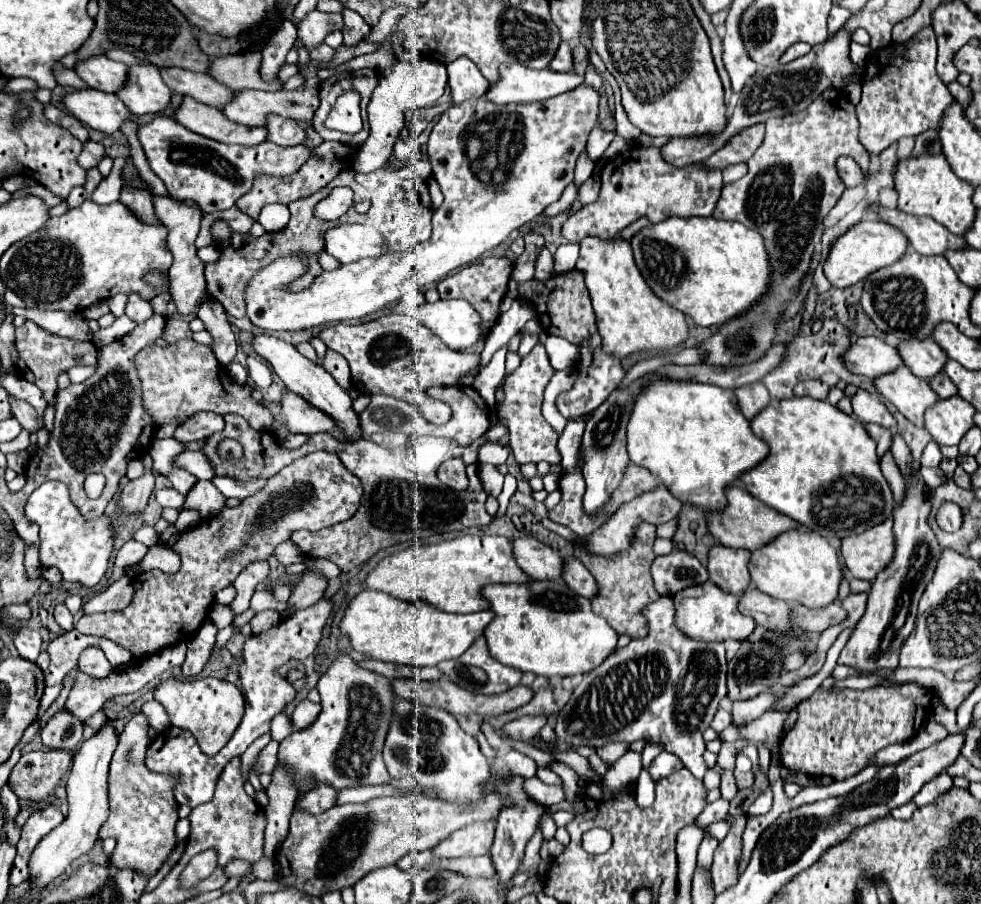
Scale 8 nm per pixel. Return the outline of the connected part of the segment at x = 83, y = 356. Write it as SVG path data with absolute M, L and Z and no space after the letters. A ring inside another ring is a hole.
M26 321L22 327L16 329L16 349L18 349L16 373L20 373L20 377L24 377L26 381L32 381L36 387L40 387L48 405L54 405L56 377L62 371L74 365L94 365L96 363L96 349L92 343L80 343L80 341L70 341L70 339L52 335L40 329L32 321ZM74 357L80 357L80 359L74 359Z

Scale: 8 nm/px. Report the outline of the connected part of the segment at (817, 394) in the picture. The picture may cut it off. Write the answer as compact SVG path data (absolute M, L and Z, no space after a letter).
M802 381L794 387L794 395L796 397L814 397L814 399L826 399L828 397L828 385L824 385L822 381Z

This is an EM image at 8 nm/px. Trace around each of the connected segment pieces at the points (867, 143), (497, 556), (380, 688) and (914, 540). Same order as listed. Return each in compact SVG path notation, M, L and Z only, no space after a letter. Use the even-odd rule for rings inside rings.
M932 27L914 35L904 47L906 51L898 57L892 57L890 51L876 51L866 61L862 99L856 105L856 115L860 123L858 139L870 155L880 155L880 151L902 137L916 137L926 129L940 129L944 109L956 101L936 73L936 37Z
M462 535L438 545L411 546L382 559L366 577L366 589L384 591L402 601L428 601L448 613L476 613L490 607L482 597L482 587L490 583L530 583L532 579L518 567L512 541L490 535Z
M338 651L332 665L318 681L322 713L308 729L292 733L280 743L278 763L284 763L294 773L298 789L310 775L316 777L316 785L330 783L338 791L356 785L384 785L392 781L382 761L382 745L388 733L394 701L394 693L388 685L386 677L362 669L350 655Z
M914 469L912 475L904 477L904 481L906 481L904 501L894 509L896 555L888 565L888 569L884 569L876 577L868 593L868 609L852 629L850 639L838 657L838 665L850 665L860 673L898 667L900 647L914 629L918 599L922 597L928 581L932 579L936 561L940 559L940 545L936 541L932 527L928 525L932 501L928 499L930 495L926 491L926 483L918 475L918 469Z

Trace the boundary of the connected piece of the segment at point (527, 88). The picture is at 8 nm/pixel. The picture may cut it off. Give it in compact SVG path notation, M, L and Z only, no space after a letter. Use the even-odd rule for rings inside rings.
M504 63L504 65L500 65L500 81L494 83L484 97L494 103L502 103L502 105L506 105L506 103L534 103L534 101L544 101L544 99L556 97L560 93L572 91L572 89L580 87L582 83L584 83L584 75L576 75L572 71L568 71L568 73L556 73L550 69L538 71L538 69L518 65L518 63Z

